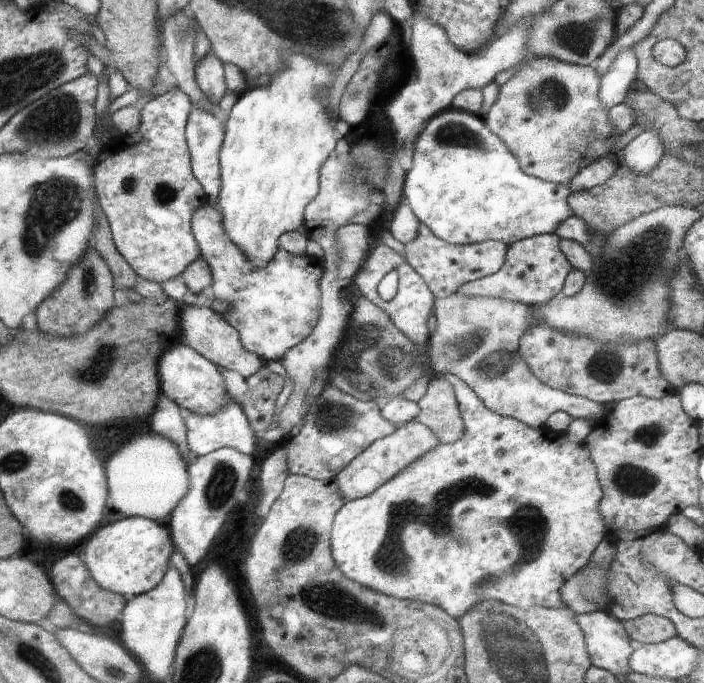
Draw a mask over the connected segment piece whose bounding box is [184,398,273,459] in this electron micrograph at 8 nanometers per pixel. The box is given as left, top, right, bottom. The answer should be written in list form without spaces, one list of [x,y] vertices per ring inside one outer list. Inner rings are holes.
[[[228,398],[228,402],[216,414],[210,414],[210,416],[200,416],[200,414],[185,412],[184,422],[187,430],[188,448],[193,454],[196,454],[196,457],[207,455],[209,452],[219,448],[230,447],[254,459],[258,452],[264,452],[268,448],[273,448],[271,443],[266,442],[264,438],[258,438],[254,434],[254,431],[248,424],[239,399],[230,400]]]

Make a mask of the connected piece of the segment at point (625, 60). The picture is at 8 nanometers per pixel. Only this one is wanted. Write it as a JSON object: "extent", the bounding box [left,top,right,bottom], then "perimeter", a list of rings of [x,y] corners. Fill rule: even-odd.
{"extent":[598,48,638,110],"perimeter":[[[624,48],[618,52],[618,56],[614,58],[614,62],[610,64],[608,72],[602,76],[600,80],[600,88],[598,88],[598,98],[602,100],[602,104],[610,110],[610,108],[624,102],[629,87],[637,78],[638,62],[635,50]]]}

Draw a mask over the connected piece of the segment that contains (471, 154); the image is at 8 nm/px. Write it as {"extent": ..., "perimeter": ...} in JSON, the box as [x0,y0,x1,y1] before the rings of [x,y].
{"extent":[402,108,574,245],"perimeter":[[[450,108],[439,112],[438,116],[434,116],[426,124],[426,128],[420,132],[420,136],[416,138],[416,142],[412,144],[412,168],[406,174],[402,200],[407,202],[407,205],[410,206],[419,222],[427,226],[434,236],[437,236],[444,242],[452,243],[453,245],[467,245],[484,241],[500,241],[509,245],[519,240],[526,240],[526,238],[532,238],[541,234],[554,234],[556,228],[564,220],[568,220],[570,216],[574,216],[574,212],[572,212],[572,208],[568,206],[567,202],[570,193],[570,182],[568,184],[552,184],[552,182],[546,182],[546,180],[540,180],[540,178],[522,172],[522,168],[520,168],[518,160],[514,158],[514,154],[510,150],[507,150],[506,144],[496,134],[490,132],[490,129],[485,125],[485,121],[479,115]]]}

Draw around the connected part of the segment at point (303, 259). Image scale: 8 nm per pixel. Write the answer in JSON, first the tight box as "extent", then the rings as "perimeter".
{"extent":[190,202,325,362],"perimeter":[[[209,202],[200,206],[192,214],[190,224],[192,224],[192,234],[198,242],[200,254],[210,266],[212,276],[210,294],[214,299],[228,304],[228,312],[224,312],[222,316],[238,332],[244,350],[253,352],[264,362],[282,360],[286,352],[312,334],[312,328],[318,324],[318,318],[320,318],[320,283],[325,270],[324,259],[308,256],[308,254],[292,256],[283,248],[278,248],[274,258],[264,268],[256,268],[254,264],[248,262],[244,252],[228,238],[222,226],[222,214],[218,208],[210,206]]]}

